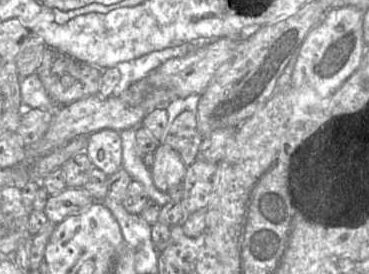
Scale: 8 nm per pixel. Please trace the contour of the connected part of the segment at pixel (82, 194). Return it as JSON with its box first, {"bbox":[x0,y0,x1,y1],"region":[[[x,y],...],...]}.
{"bbox":[44,187,94,224],"region":[[[66,187],[58,195],[49,197],[44,212],[49,222],[59,224],[68,216],[80,214],[94,201],[83,188]]]}

